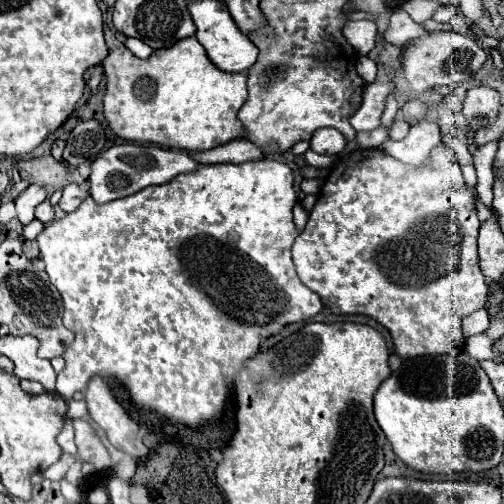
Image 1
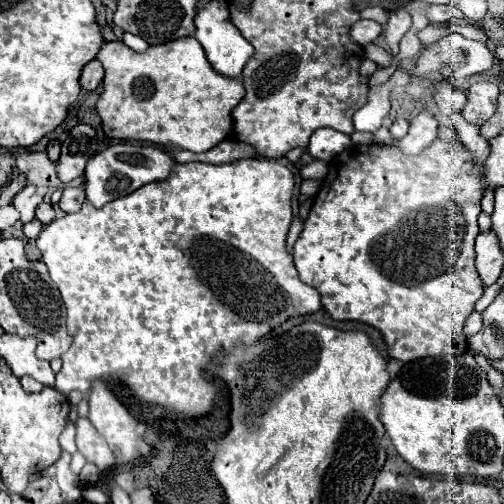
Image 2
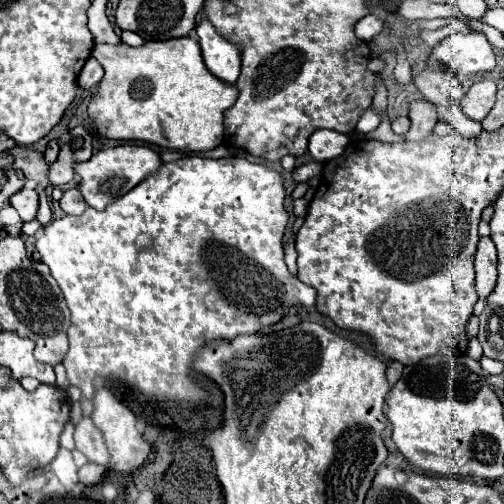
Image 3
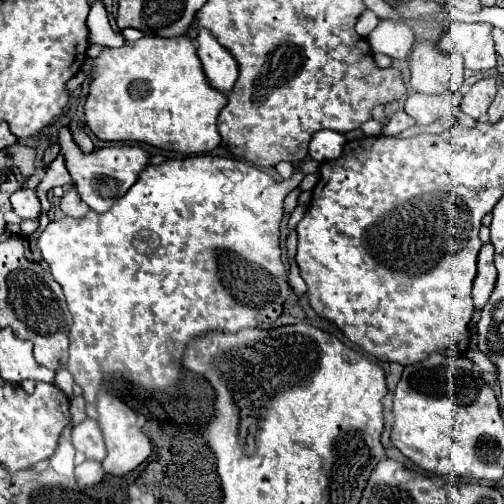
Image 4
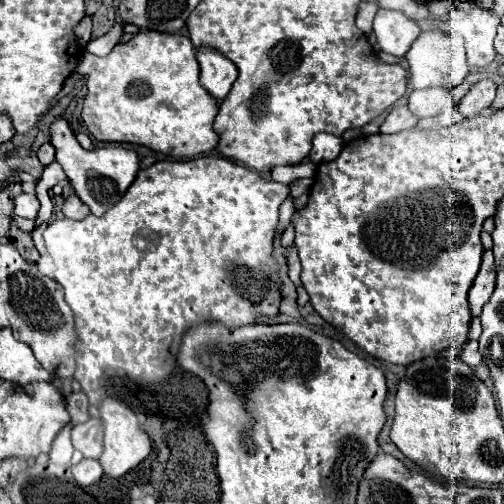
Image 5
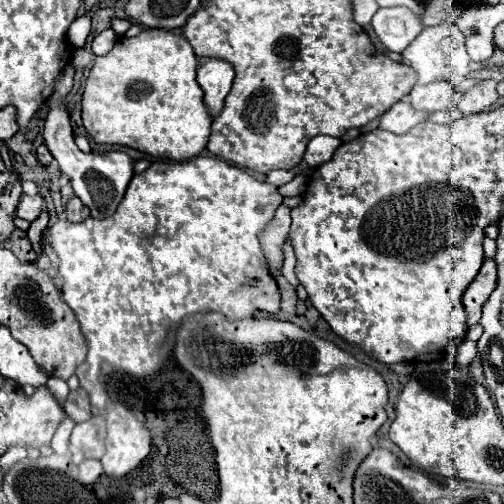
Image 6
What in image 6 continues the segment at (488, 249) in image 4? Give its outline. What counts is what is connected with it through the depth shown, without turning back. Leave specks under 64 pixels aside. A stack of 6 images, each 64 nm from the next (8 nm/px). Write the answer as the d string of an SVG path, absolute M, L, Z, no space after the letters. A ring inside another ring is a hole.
M484 260L478 276L472 280L472 284L464 290L464 296L462 296L462 304L466 310L466 322L470 328L480 324L482 306L486 304L494 288L496 288L496 262Z

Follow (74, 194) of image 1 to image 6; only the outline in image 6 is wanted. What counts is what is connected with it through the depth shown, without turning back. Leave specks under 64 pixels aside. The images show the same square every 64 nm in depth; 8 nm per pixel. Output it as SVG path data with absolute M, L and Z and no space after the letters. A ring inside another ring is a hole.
M70 198L68 200L68 204L66 204L66 218L70 220L70 222L82 222L82 220L86 220L90 216L90 210L88 210L88 206L84 206L82 204L82 200L80 198Z

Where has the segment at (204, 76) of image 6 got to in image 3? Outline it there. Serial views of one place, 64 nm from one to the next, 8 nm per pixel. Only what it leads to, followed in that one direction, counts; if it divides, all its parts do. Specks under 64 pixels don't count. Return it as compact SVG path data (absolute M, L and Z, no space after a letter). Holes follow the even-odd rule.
M202 18L202 22L198 24L196 36L204 64L210 70L210 74L226 84L236 84L242 66L240 48L222 38L206 18Z

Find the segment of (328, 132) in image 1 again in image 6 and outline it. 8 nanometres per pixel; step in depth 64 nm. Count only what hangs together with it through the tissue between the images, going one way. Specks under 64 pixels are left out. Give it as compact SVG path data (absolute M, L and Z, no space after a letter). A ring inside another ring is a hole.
M314 136L308 146L306 146L306 154L304 160L310 168L318 168L324 162L328 162L332 158L332 152L336 152L336 148L342 144L340 138L332 138L332 136Z

